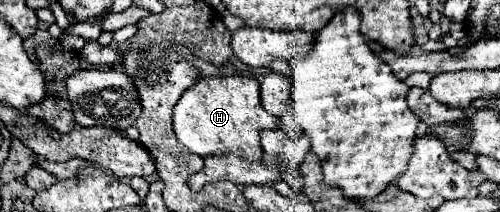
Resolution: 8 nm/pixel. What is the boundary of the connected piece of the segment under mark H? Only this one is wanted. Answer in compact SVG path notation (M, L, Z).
M224 76L222 80L198 80L174 106L172 126L176 138L198 156L236 154L244 160L262 160L260 132L276 130L280 120L260 104L260 84L254 76Z

